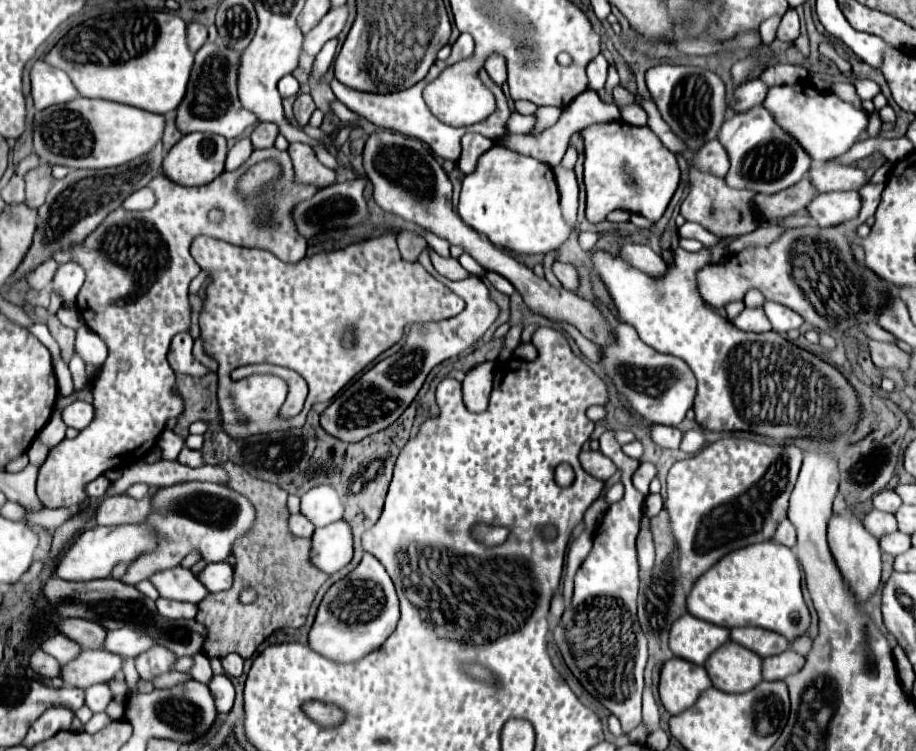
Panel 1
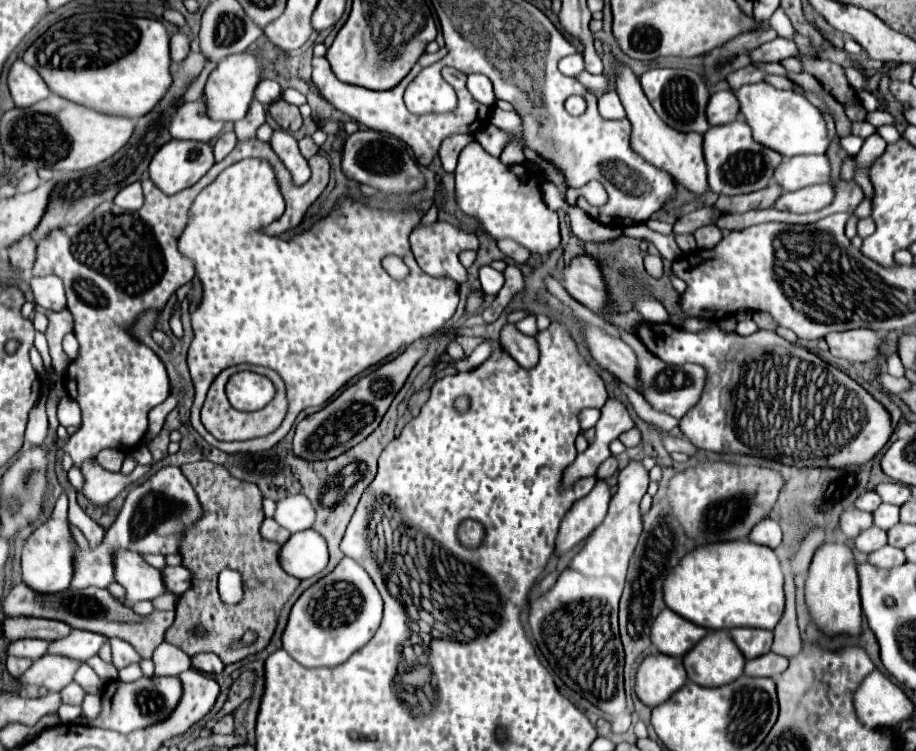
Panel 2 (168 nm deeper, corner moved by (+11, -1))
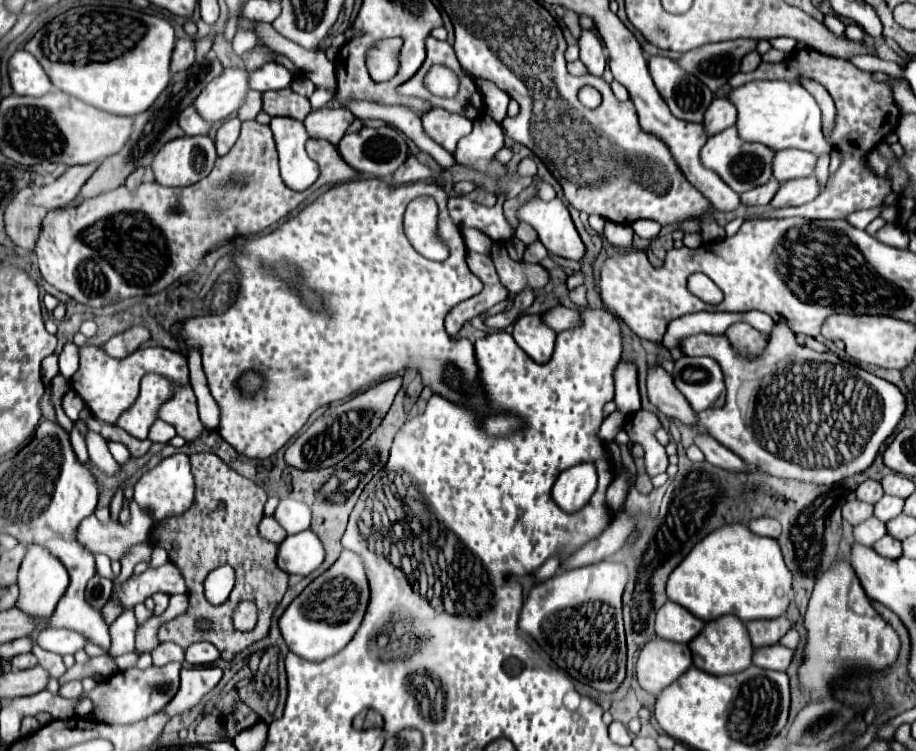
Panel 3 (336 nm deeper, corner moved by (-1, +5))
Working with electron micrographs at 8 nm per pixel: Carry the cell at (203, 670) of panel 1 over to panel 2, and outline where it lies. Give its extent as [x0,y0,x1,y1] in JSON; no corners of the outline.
[152,642,190,676]

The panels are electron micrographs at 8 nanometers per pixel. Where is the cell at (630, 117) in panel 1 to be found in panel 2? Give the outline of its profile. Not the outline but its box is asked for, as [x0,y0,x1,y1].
[598,90,626,120]

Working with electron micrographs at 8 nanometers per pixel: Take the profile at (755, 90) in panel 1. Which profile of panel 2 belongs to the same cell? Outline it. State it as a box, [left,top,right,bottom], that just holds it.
[708,90,740,126]

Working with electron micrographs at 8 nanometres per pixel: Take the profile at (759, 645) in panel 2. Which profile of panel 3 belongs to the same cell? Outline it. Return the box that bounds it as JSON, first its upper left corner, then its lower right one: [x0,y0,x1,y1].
[746,616,790,648]

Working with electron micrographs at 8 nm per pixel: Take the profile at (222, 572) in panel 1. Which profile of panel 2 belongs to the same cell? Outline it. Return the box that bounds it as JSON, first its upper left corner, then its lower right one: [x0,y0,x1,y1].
[160,566,192,596]

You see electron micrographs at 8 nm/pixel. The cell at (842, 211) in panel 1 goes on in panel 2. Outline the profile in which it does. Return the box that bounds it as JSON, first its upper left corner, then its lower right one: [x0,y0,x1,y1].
[776,184,834,212]

